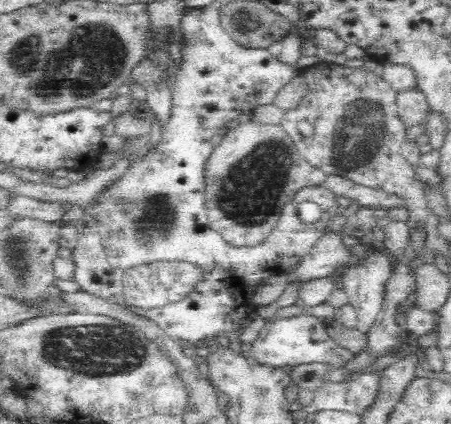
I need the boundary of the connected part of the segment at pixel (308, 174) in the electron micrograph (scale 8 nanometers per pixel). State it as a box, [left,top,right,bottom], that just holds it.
[202,119,326,246]

